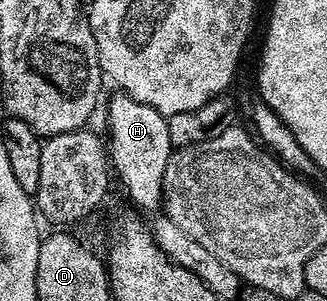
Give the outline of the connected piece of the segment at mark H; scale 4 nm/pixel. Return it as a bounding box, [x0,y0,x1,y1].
[107,92,175,210]

